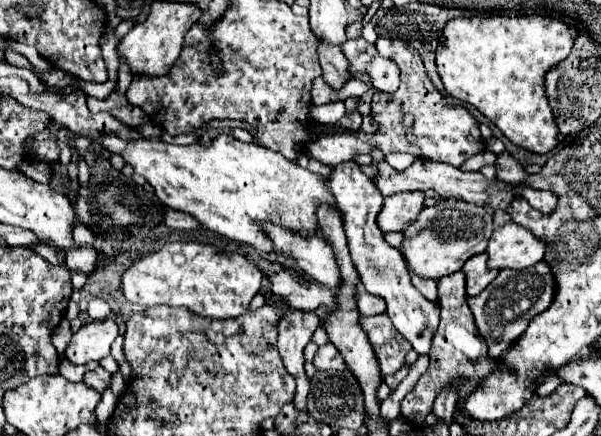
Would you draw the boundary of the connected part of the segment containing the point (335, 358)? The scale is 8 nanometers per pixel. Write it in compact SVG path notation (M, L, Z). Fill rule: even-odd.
M325 344L317 350L313 364L317 370L339 370L339 372L349 372L347 364L343 362L343 356L333 344Z

